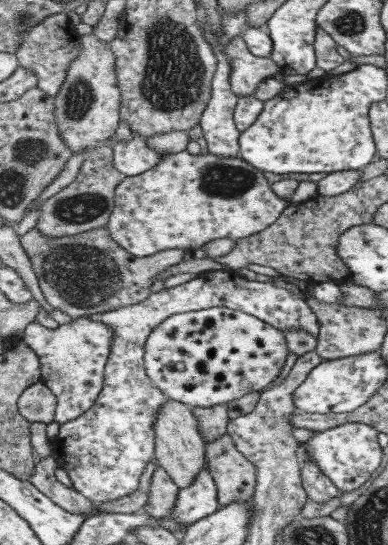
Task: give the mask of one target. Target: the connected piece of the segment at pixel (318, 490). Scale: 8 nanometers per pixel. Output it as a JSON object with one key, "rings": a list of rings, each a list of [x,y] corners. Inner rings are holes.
{"rings":[[[306,454],[301,456],[300,480],[306,497],[315,503],[323,503],[339,494],[338,489],[321,473],[318,465],[308,461]]]}

